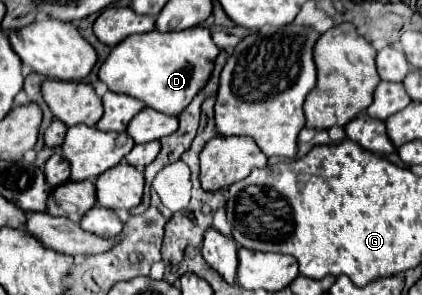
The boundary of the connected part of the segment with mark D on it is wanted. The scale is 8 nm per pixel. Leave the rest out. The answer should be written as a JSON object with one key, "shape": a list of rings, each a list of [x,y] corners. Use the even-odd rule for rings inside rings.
{"shape":[[[197,25],[177,33],[161,33],[153,29],[143,35],[131,35],[113,47],[99,69],[99,79],[109,91],[135,97],[143,101],[145,107],[165,115],[179,115],[209,81],[217,55],[219,49],[207,27]]]}

